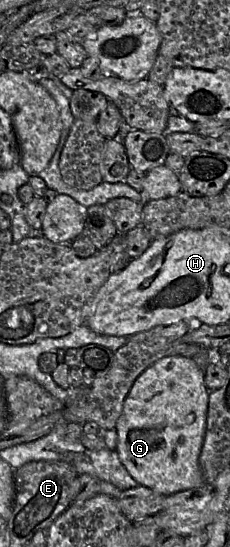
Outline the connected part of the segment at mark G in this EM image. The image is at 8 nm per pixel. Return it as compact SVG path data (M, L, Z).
M166 356L137 377L114 429L119 459L139 485L164 496L205 486L199 457L206 432L209 394L203 370L191 357Z

